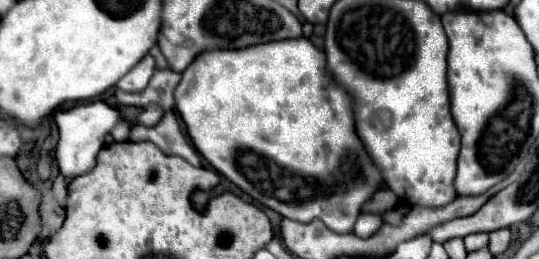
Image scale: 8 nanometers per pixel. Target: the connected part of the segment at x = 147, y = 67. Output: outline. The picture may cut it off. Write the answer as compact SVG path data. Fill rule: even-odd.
M151 56L141 58L139 64L135 64L135 66L127 72L127 76L123 76L123 78L115 84L115 88L125 90L125 92L139 92L139 90L143 90L143 88L147 86L147 82L149 82L151 74L153 74L153 68L155 68L155 62L153 62Z

